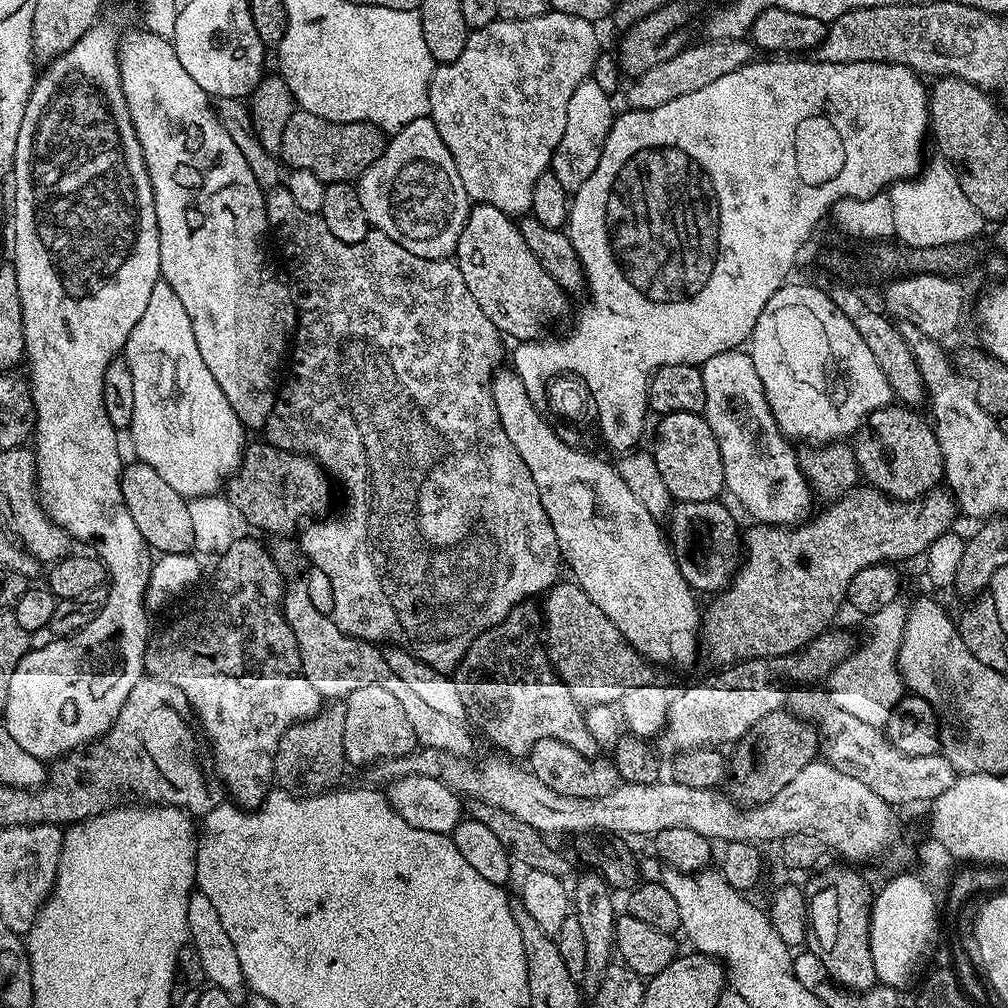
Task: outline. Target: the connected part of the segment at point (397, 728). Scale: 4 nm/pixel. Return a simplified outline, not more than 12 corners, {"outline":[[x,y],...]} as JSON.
{"outline":[[361,686],[343,701],[344,758],[364,768],[417,751],[394,694]]}

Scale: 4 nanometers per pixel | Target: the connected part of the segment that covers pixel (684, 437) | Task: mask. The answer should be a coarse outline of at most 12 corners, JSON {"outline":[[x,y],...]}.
{"outline":[[699,412],[660,416],[650,451],[673,501],[725,491]]}

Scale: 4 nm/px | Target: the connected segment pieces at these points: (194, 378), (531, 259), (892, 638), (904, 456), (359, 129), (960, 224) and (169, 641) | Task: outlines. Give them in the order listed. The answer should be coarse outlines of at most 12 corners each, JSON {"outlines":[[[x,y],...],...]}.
{"outlines":[[[165,280],[122,356],[135,459],[217,495],[246,429],[216,424],[218,382]],[[469,209],[454,262],[501,335],[537,339],[567,293],[513,217]],[[905,605],[870,618],[872,633],[827,677],[832,700],[887,725],[906,687],[896,667]],[[919,411],[873,412],[854,437],[859,475],[892,500],[939,489],[944,459]],[[296,110],[278,156],[324,184],[359,181],[385,133]],[[936,158],[887,189],[901,245],[963,244],[986,227]],[[238,538],[149,635],[239,807],[320,711],[277,557]]]}

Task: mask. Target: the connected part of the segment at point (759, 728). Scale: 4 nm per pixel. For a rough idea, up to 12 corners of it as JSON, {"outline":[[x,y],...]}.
{"outline":[[781,710],[732,750],[737,805],[770,802],[817,759],[820,735]]}

